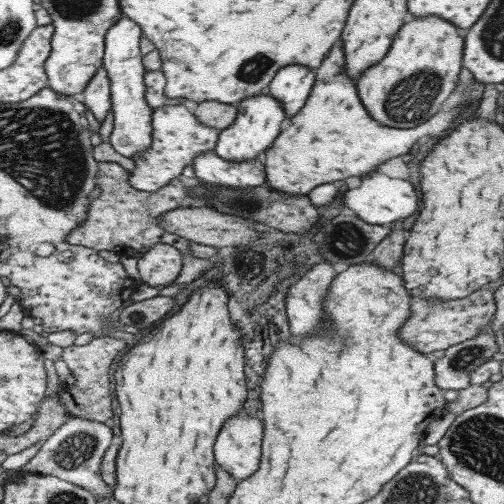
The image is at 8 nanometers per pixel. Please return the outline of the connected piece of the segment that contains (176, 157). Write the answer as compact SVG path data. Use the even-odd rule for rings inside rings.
M182 104L152 108L151 146L131 156L135 168L130 172L127 181L135 190L157 190L169 180L175 179L185 166L192 166L195 156L212 150L217 136L217 129L199 123L195 115L188 112Z

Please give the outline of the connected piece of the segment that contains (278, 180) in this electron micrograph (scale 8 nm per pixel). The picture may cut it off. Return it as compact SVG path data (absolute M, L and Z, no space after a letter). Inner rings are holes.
M339 42L327 52L319 66L314 69L314 74L315 80L303 106L291 119L285 121L279 134L271 142L271 146L260 155L264 166L266 186L269 186L271 190L287 195L307 195L319 184L345 180L349 176L363 178L363 176L375 171L375 168L386 160L409 152L419 138L425 138L425 136L427 138L441 138L445 136L445 130L453 126L453 120L457 116L461 116L463 112L467 112L467 106L473 108L471 104L463 103L463 105L453 106L445 112L439 112L413 128L389 128L389 126L383 126L380 121L372 120L363 110L363 104L357 96L355 80L347 78L345 56Z

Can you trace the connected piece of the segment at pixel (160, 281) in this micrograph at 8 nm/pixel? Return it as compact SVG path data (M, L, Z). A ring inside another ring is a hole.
M153 244L137 257L136 268L143 283L167 286L181 272L181 254L168 244Z

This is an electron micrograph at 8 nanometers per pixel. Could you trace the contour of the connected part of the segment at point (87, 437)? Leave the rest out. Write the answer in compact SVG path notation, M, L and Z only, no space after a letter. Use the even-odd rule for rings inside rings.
M67 416L65 423L61 423L61 425L43 441L42 446L37 450L37 453L29 459L29 462L23 465L22 472L55 476L89 491L93 496L99 495L103 498L109 498L109 496L112 496L112 489L103 482L100 476L100 464L103 454L107 451L107 448L109 448L114 438L111 434L111 425L109 423Z

